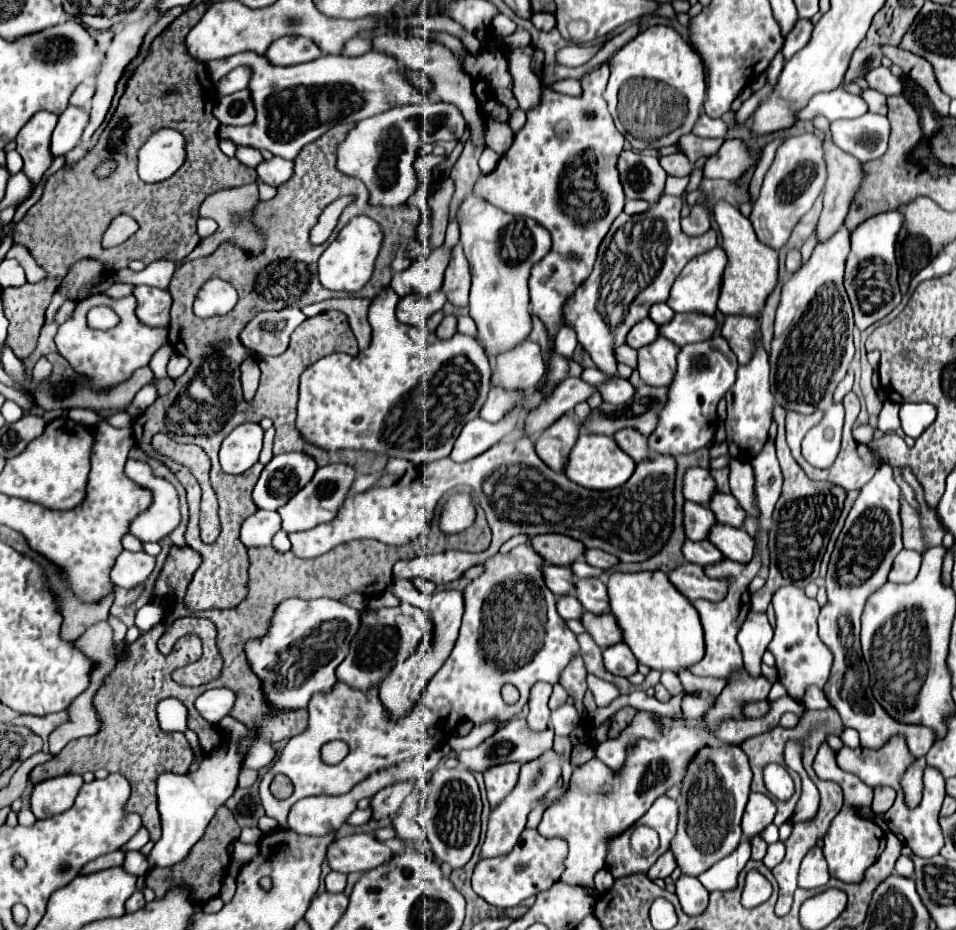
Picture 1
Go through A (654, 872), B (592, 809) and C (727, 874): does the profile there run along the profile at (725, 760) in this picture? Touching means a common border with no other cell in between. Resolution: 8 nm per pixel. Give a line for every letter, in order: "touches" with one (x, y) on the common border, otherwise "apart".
A: touches (673, 856)
B: touches (692, 756)
C: touches (719, 860)

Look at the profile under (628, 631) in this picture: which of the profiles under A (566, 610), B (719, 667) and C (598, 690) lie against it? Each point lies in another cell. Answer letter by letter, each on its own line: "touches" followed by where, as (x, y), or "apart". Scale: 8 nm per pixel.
A: apart
B: touches (703, 635)
C: apart

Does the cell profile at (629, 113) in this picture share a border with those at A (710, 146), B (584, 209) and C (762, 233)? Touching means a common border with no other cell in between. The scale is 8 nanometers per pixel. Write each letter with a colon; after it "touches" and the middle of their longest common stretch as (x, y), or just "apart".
A: touches (681, 135)
B: touches (608, 108)
C: apart

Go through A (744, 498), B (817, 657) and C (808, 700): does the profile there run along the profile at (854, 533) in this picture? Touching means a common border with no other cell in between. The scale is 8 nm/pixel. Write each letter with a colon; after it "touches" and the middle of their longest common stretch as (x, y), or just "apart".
A: apart
B: touches (825, 646)
C: touches (826, 697)

